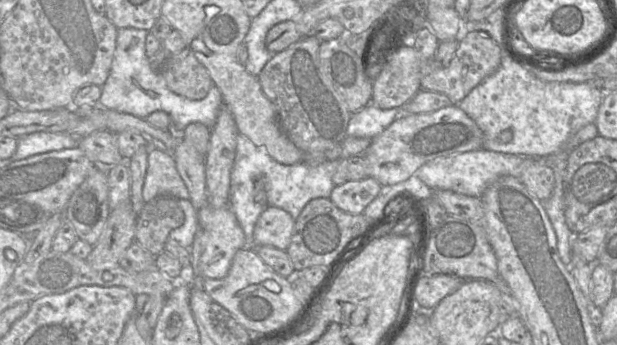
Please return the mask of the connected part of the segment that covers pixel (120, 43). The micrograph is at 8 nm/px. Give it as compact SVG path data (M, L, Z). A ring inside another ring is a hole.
M117 29L114 57L109 76L101 87L102 93L98 106L142 119L152 112L163 111L170 116L172 129L176 133L181 133L187 125L196 122L212 129L222 105L219 89L213 85L206 97L201 100L190 100L172 92L167 87L162 72L155 70L150 58L146 55L145 40L148 33L149 30L144 29Z

